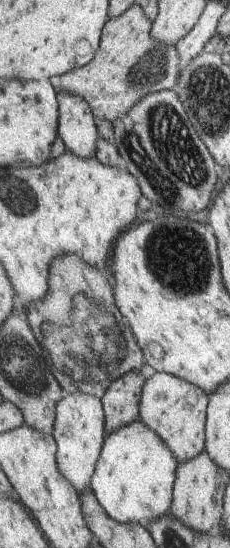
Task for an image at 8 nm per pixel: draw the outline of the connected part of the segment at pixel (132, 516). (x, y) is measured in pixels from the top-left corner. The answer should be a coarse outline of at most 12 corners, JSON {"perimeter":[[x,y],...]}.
{"perimeter":[[139,419],[108,435],[91,487],[113,519],[172,508],[178,464]]}

